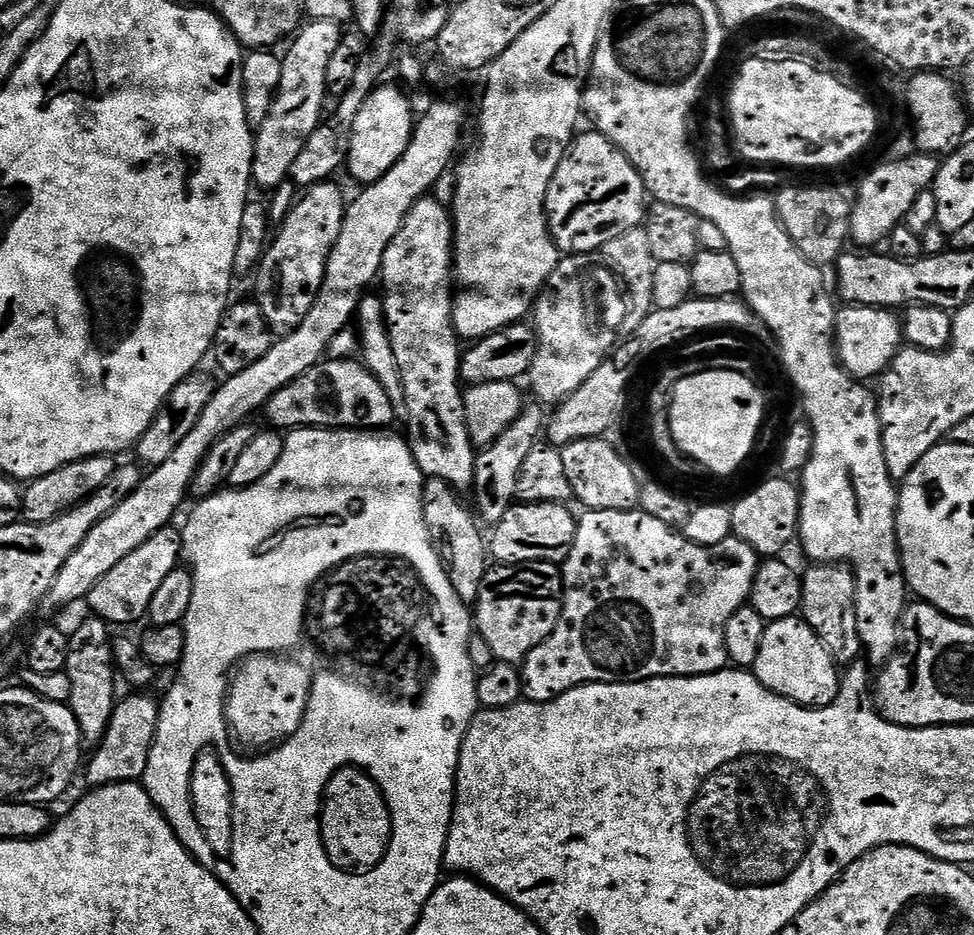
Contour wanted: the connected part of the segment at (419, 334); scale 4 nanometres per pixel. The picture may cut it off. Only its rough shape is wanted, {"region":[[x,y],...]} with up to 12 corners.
{"region":[[423,196],[386,246],[384,319],[412,456],[476,482],[452,321],[451,211]]}

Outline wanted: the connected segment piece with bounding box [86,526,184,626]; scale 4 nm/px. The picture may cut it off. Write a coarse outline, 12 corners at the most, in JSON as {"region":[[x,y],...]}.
{"region":[[169,526],[126,554],[86,598],[109,626],[147,617],[181,567],[184,538]]}

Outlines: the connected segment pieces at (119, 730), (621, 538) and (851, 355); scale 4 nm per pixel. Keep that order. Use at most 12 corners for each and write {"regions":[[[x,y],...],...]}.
{"regions":[[[128,694],[87,761],[89,785],[144,779],[161,701]],[[585,511],[525,701],[709,676],[762,563]],[[837,311],[834,339],[852,379],[883,376],[906,340],[895,311]]]}

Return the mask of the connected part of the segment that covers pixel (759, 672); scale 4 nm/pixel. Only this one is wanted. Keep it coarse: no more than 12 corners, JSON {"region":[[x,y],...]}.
{"region":[[799,615],[768,624],[751,671],[803,708],[825,708],[842,676]]}

